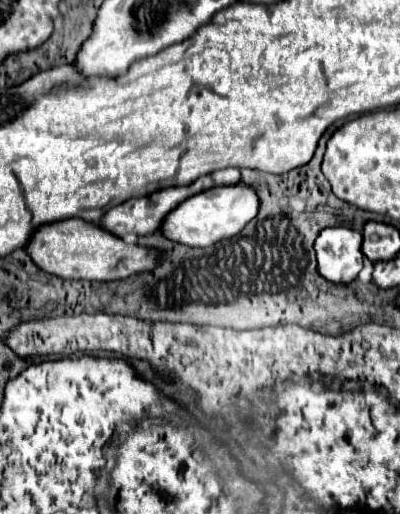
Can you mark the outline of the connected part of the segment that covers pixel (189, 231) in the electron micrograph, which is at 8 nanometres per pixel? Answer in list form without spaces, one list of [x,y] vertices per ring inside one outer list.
[[[242,182],[236,186],[220,186],[220,188],[210,188],[200,194],[190,196],[184,200],[176,210],[172,210],[160,224],[158,232],[174,242],[180,242],[184,246],[192,248],[206,248],[212,246],[220,240],[236,236],[258,212],[258,196],[252,188],[246,188]]]

